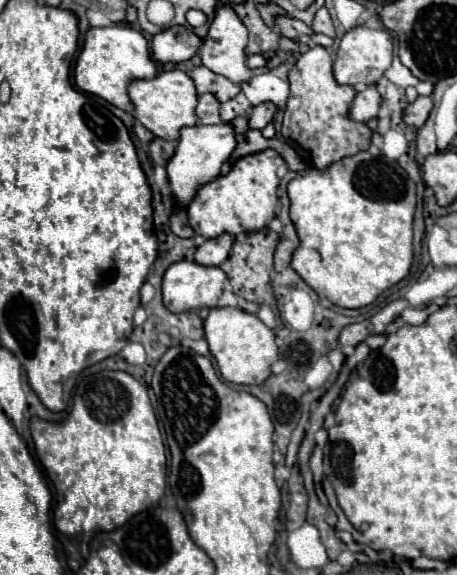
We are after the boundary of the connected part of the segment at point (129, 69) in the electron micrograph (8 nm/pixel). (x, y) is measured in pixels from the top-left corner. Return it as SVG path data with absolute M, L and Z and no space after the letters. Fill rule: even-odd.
M128 25L110 27L90 27L84 39L84 47L74 65L74 83L78 89L98 95L104 101L132 113L132 103L128 99L126 87L134 79L152 79L156 75L154 59L150 57L148 41L144 35Z

